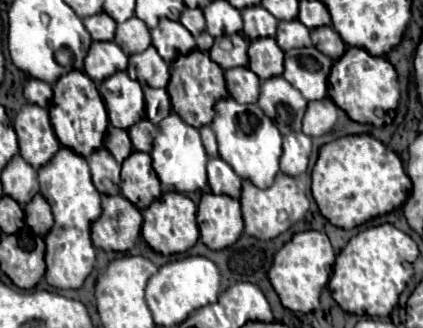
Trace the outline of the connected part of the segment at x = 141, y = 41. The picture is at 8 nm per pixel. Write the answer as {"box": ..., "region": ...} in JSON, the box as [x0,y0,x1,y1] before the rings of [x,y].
{"box":[114,16,152,54],"region":[[[132,16],[128,22],[118,24],[114,42],[116,42],[126,54],[144,52],[144,50],[152,44],[152,42],[150,42],[148,26],[146,26],[140,18],[136,18],[136,16]]]}

